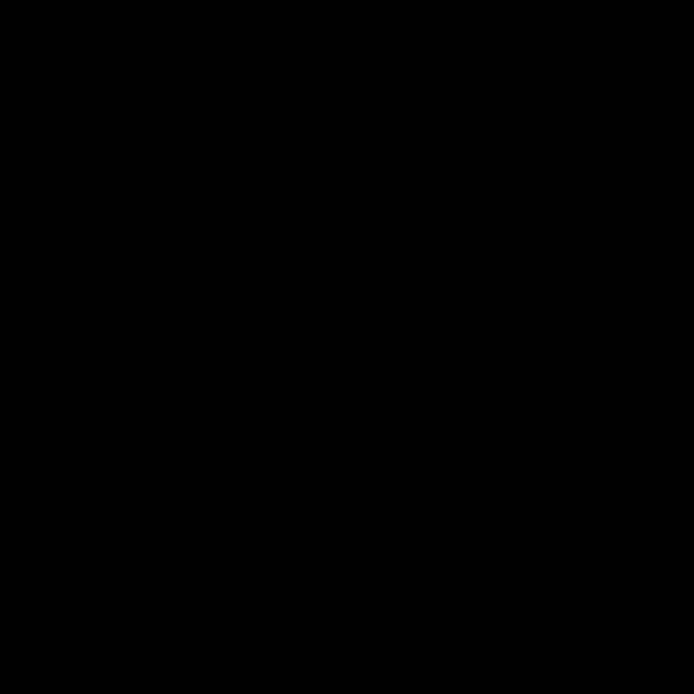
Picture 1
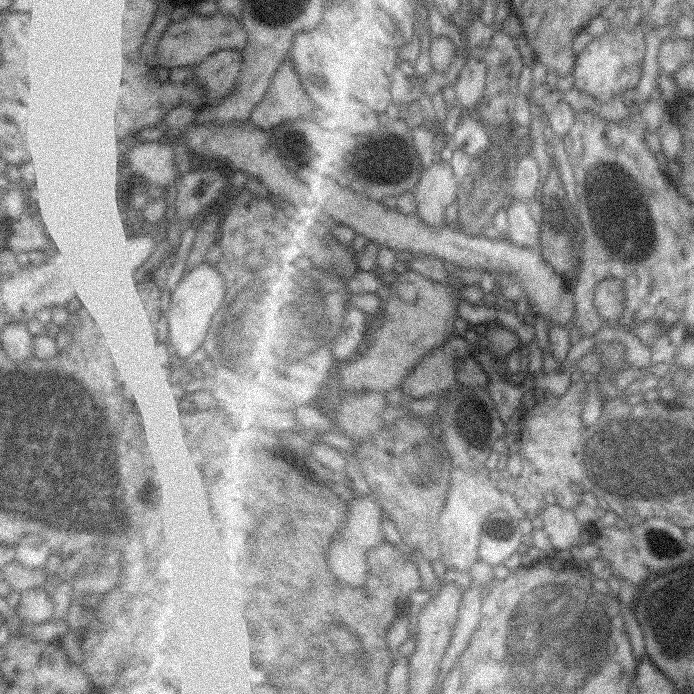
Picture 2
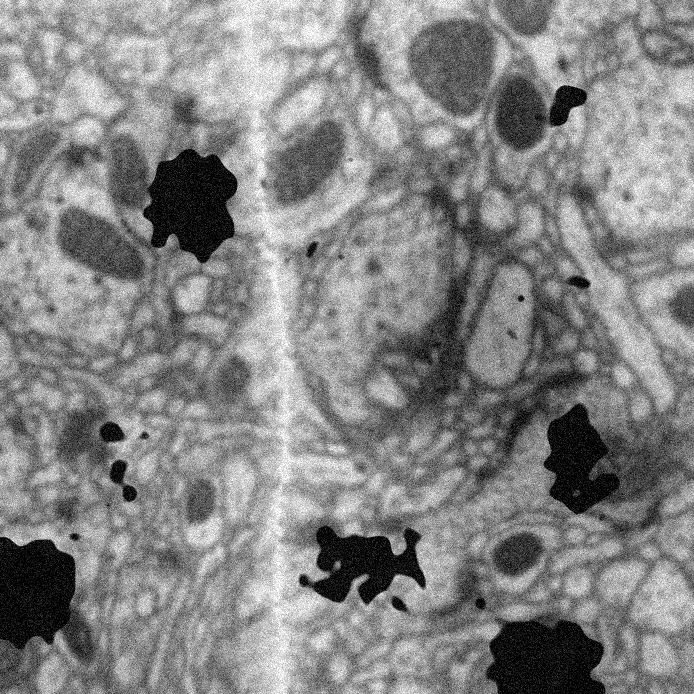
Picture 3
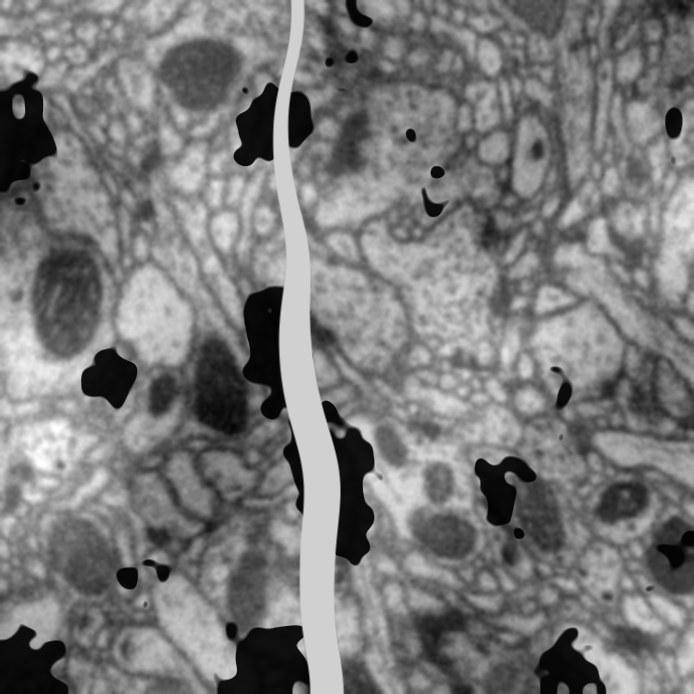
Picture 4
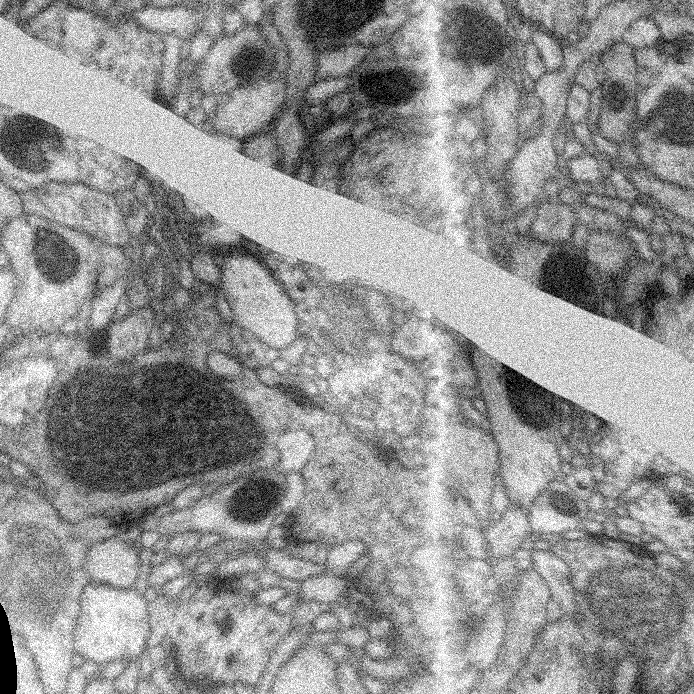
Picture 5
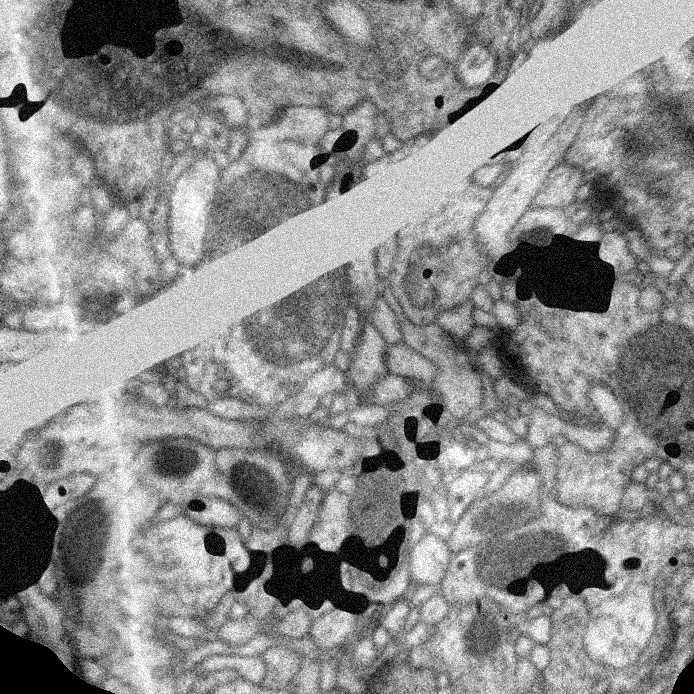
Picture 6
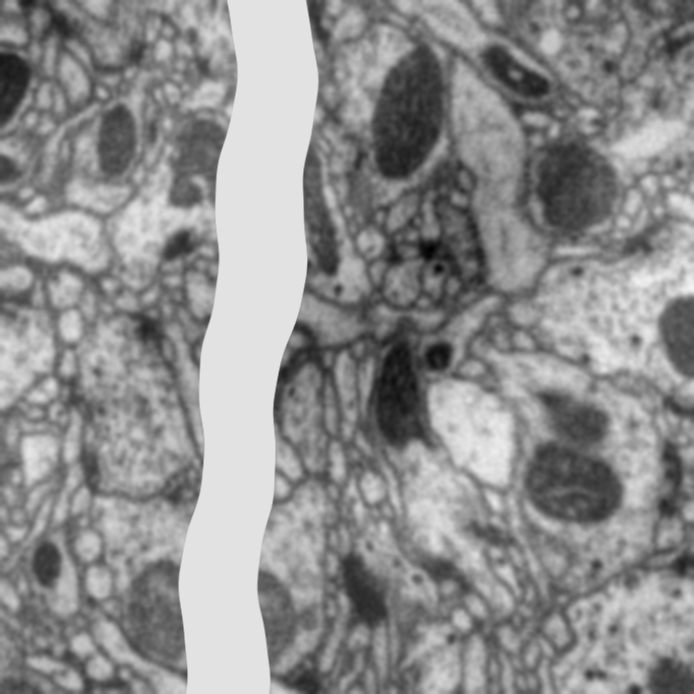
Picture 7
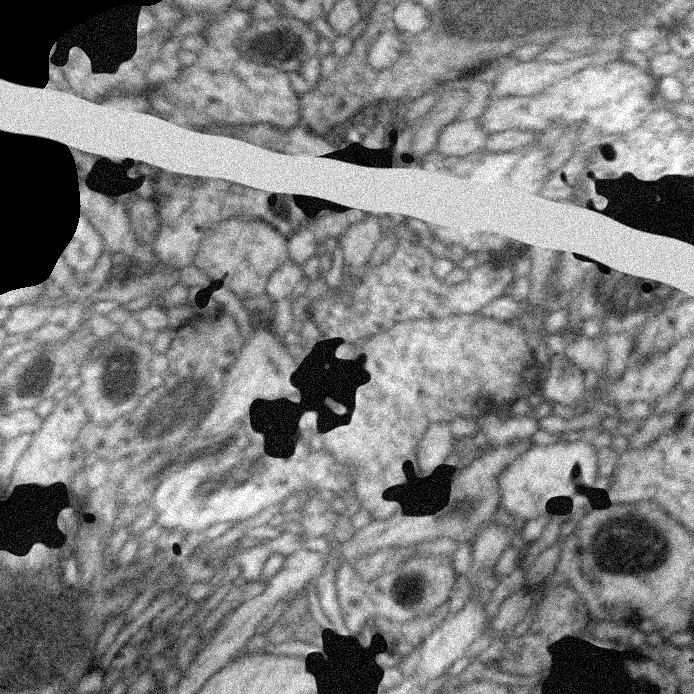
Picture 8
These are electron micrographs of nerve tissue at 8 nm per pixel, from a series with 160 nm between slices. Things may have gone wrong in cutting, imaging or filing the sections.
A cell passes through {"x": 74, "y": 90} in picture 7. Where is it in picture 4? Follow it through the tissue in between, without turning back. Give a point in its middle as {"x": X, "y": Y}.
{"x": 641, "y": 617}

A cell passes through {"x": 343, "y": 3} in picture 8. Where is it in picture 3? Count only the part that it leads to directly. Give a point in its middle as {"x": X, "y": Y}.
{"x": 81, "y": 94}

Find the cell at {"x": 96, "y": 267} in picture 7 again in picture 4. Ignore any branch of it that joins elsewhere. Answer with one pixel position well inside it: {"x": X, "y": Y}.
{"x": 692, "y": 463}

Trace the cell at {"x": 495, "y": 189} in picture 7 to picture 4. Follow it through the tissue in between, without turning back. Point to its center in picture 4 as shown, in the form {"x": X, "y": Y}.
{"x": 189, "y": 621}

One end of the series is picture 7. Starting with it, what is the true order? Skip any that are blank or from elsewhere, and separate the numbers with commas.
7, 4, 8, 3, 5, 2, 6

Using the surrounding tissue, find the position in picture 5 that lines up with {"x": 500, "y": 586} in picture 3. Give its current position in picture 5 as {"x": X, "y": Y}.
{"x": 263, "y": 531}

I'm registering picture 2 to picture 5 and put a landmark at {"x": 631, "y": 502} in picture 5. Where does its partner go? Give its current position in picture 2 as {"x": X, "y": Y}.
{"x": 550, "y": 514}

